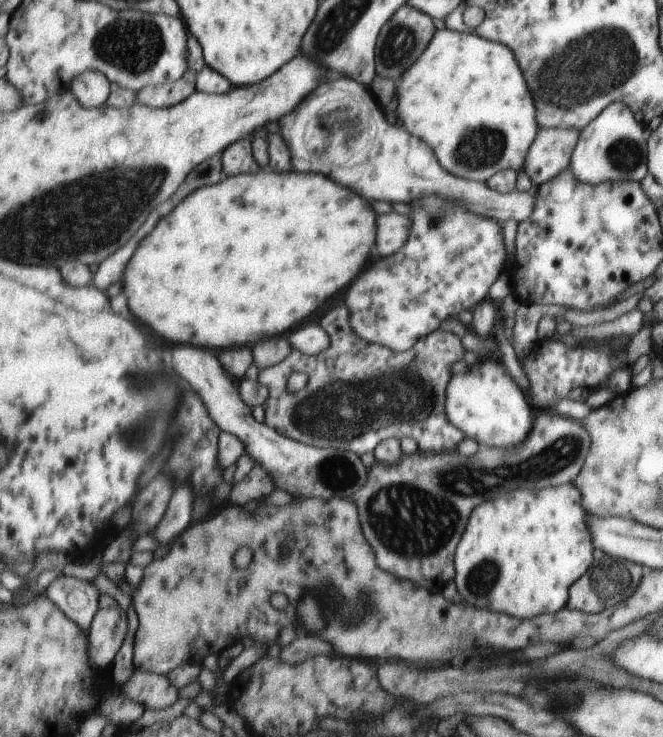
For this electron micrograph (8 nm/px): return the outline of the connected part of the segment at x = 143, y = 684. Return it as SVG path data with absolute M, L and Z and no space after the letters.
M137 666L124 688L128 698L141 702L148 710L172 708L180 698L180 689L172 684L171 676L148 672Z

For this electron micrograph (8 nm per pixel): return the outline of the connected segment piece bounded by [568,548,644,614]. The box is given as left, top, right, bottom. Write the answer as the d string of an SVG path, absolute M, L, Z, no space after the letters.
M596 548L595 555L596 564L594 564L592 572L588 570L586 574L580 576L578 582L574 582L570 586L568 608L576 608L582 612L590 612L590 614L604 612L606 608L614 608L616 604L623 603L640 586L640 578L642 578L642 570L644 570L643 565L636 564L632 560L610 556L598 548Z

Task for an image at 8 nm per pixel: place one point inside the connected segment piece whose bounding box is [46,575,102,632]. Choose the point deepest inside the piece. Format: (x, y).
(79, 599)

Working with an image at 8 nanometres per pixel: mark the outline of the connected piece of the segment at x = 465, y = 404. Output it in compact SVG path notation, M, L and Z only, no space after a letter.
M479 358L467 372L454 375L447 389L447 417L466 438L476 440L482 447L510 448L527 440L534 430L534 416L530 416L532 408L524 392L512 380L506 368L494 360L498 358Z

